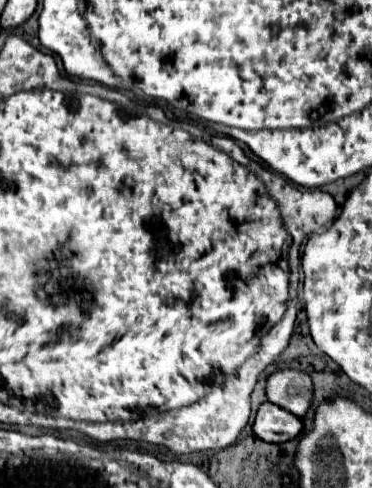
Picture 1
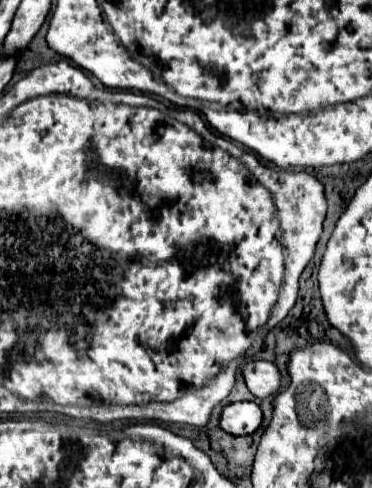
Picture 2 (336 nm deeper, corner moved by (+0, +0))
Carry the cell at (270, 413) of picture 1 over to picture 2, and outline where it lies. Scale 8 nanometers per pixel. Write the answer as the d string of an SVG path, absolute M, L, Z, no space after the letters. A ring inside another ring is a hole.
M239 401L221 409L219 427L231 435L251 435L263 421L261 407L253 401Z

